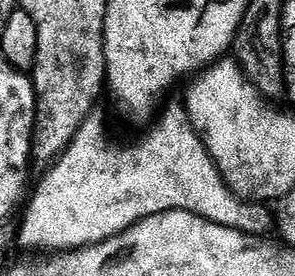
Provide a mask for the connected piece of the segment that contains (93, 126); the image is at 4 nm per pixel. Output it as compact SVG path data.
M183 101L170 103L138 144L112 142L105 122L96 118L91 114L82 122L69 148L46 178L48 192L33 198L18 230L19 244L48 252L56 252L62 246L70 252L68 238L76 238L76 232L71 231L76 228L74 220L80 220L78 240L98 240L142 216L146 218L146 214L176 210L192 211L253 238L266 238L273 232L276 220L267 205L243 199L227 185Z

